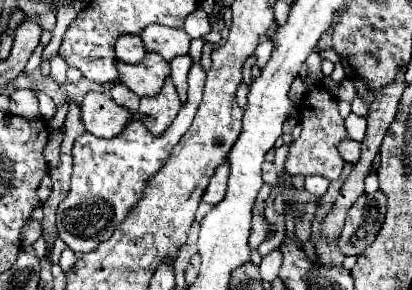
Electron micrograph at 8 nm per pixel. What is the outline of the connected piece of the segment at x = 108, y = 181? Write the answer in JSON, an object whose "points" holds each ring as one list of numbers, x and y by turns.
{"points":[[210,31,204,37,194,39,190,45,192,67,188,73,188,101,186,105,182,105,178,117,174,119,170,129,164,131,164,135,152,137,152,133,140,121,132,121,122,131,122,135,114,139,100,139,88,131,76,139,72,147,72,157,74,157,72,185,66,199,58,205,58,213,56,213,58,235,72,251,86,253,98,247,98,243,106,241,114,233,114,229,126,219,126,213,134,209,134,205,142,199,148,179,154,173,158,173,158,169,168,161,170,149,174,149,182,133,190,129,196,109,202,101,202,89,206,81,206,71,200,65,200,55,204,43,208,43,210,39,220,39,220,33]]}

